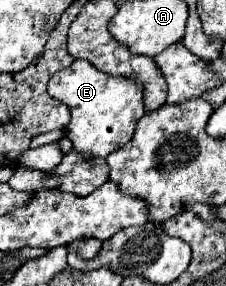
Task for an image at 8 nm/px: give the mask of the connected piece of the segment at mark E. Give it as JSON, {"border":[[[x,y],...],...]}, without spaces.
{"border":[[[75,60],[69,68],[59,70],[49,82],[49,94],[53,98],[65,102],[71,108],[71,122],[67,126],[69,128],[69,140],[73,142],[73,148],[77,152],[85,154],[85,158],[91,158],[93,154],[95,154],[95,158],[107,158],[109,152],[115,152],[117,148],[127,144],[131,140],[131,136],[135,134],[135,124],[145,114],[143,86],[141,84],[137,84],[135,80],[125,78],[125,76],[111,76],[105,72],[99,72],[87,60]]]}

